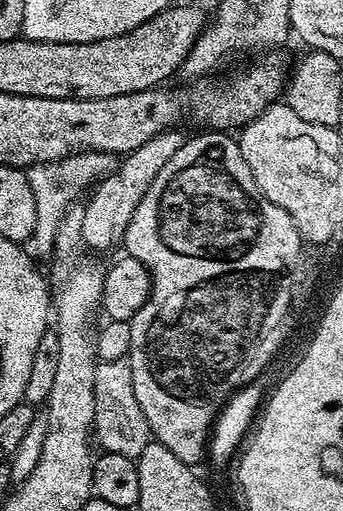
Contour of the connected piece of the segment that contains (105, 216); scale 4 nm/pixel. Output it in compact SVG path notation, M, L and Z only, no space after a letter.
M180 130L159 132L150 138L150 142L142 142L138 150L127 153L115 169L93 187L87 197L89 200L81 211L83 242L89 251L110 250L123 241L126 226L130 226L130 218L134 218L134 210L138 210L138 202L142 202L154 178L158 178L158 170L162 170L162 166L174 158L185 139L185 133L180 133Z

